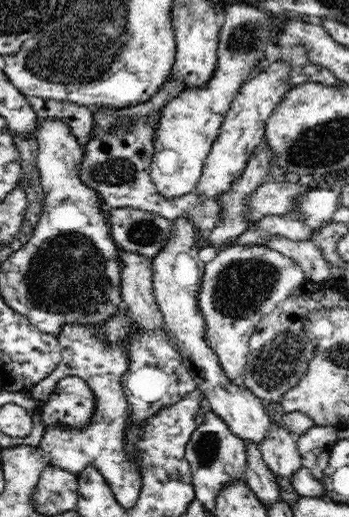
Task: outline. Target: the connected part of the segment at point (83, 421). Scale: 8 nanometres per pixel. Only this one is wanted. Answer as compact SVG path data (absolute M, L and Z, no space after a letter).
M76 376L58 381L53 393L43 401L37 417L43 425L66 426L66 429L84 429L92 423L96 395L89 385Z

